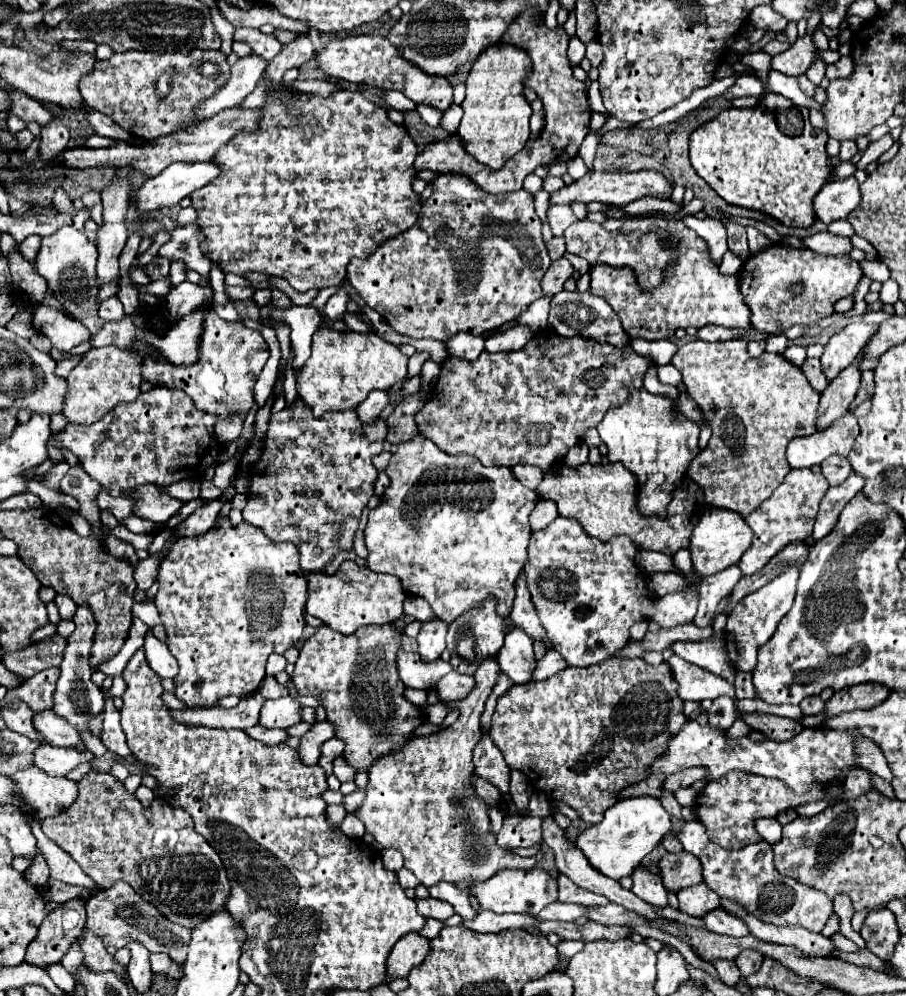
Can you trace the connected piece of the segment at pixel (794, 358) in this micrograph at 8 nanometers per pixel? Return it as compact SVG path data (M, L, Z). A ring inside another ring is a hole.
M788 345L788 349L784 351L784 357L788 361L792 361L796 367L802 367L802 363L806 359L806 347L802 347L802 345Z

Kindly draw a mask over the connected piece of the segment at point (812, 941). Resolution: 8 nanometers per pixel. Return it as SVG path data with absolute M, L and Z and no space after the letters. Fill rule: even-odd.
M720 897L720 907L726 909L728 913L736 915L738 919L742 919L748 929L750 935L754 935L760 941L766 943L780 943L780 945L792 945L796 949L800 949L806 955L816 955L816 957L830 957L830 953L836 949L832 945L832 941L820 933L812 933L800 925L770 925L766 921L760 921L758 917L746 913L746 909L726 897Z

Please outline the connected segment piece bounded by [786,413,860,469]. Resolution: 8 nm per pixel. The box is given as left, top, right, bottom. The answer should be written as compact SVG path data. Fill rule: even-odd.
M846 413L844 417L836 419L830 429L790 441L786 459L792 469L810 469L812 465L820 465L830 455L846 457L858 433L860 427L856 417L852 413Z

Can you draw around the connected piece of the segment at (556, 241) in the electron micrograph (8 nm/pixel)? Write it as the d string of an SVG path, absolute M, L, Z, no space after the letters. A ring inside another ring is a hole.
M552 237L546 245L548 245L548 255L550 255L550 259L552 259L552 261L556 261L556 259L564 257L564 253L566 253L564 237Z

